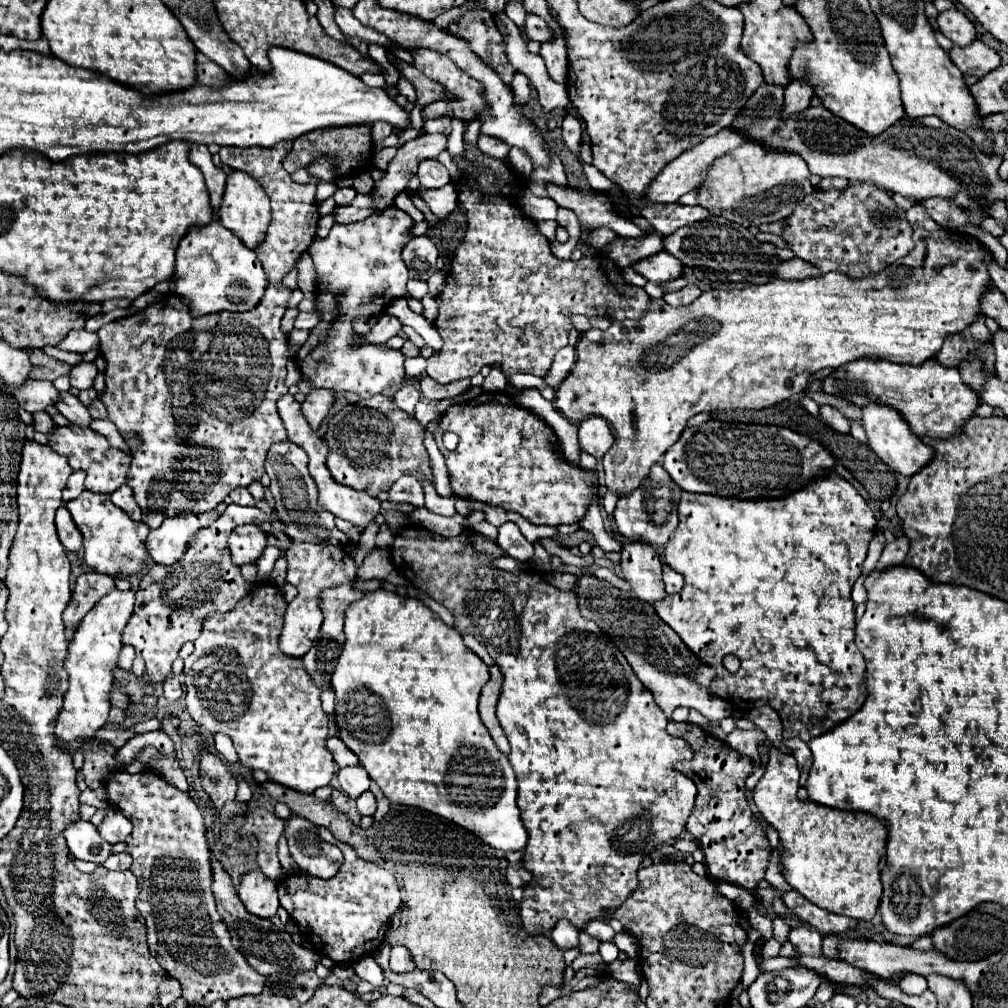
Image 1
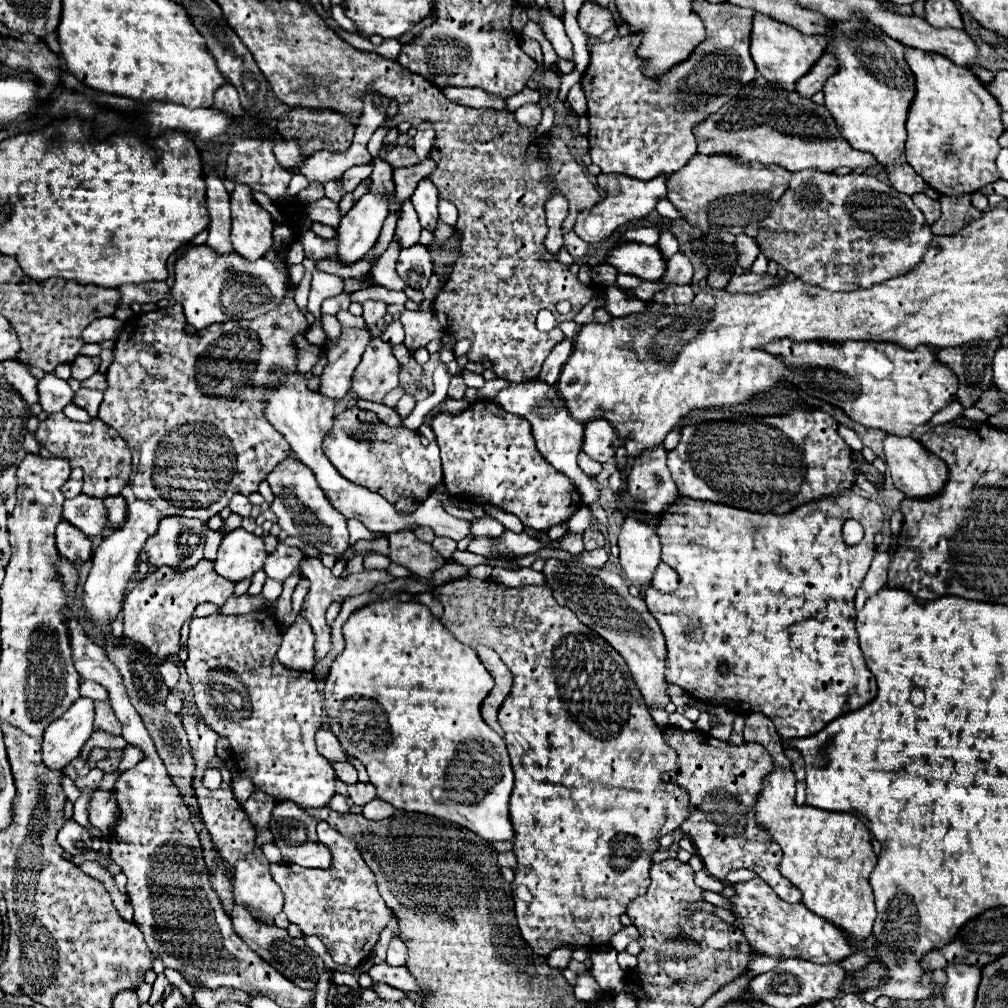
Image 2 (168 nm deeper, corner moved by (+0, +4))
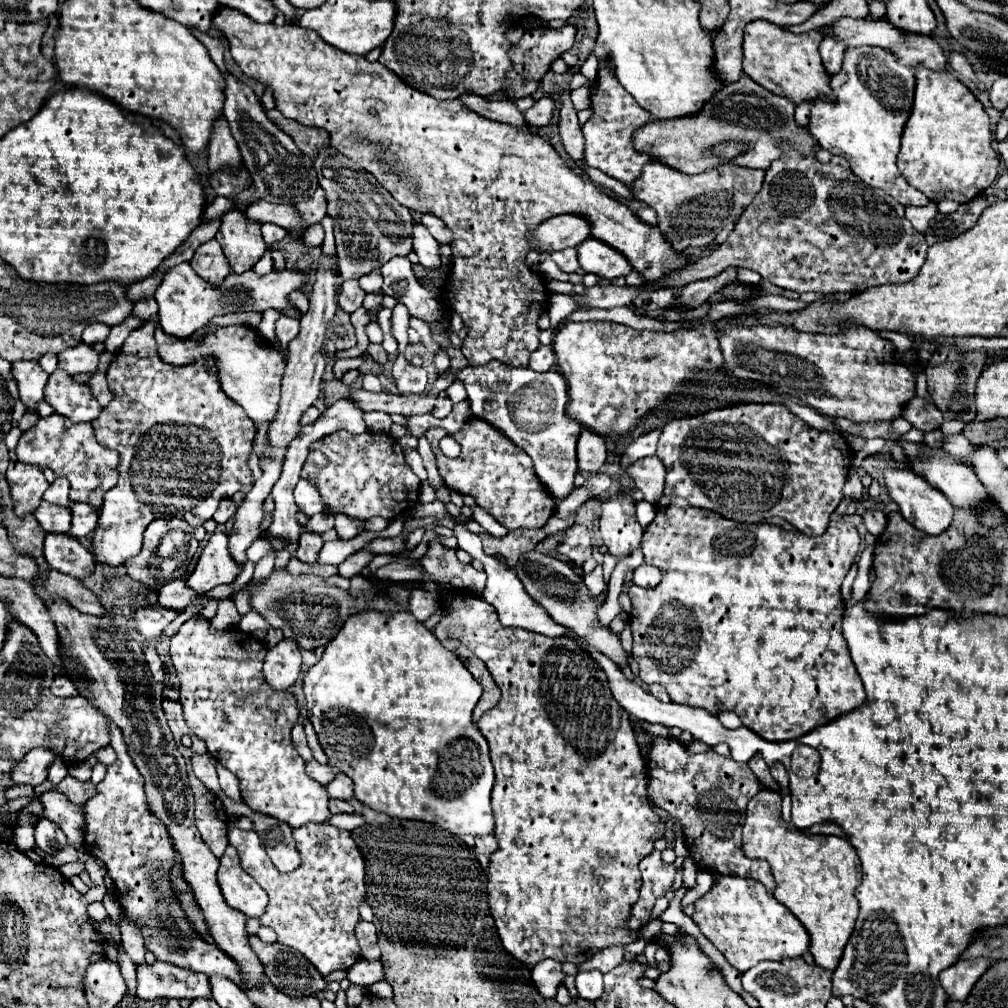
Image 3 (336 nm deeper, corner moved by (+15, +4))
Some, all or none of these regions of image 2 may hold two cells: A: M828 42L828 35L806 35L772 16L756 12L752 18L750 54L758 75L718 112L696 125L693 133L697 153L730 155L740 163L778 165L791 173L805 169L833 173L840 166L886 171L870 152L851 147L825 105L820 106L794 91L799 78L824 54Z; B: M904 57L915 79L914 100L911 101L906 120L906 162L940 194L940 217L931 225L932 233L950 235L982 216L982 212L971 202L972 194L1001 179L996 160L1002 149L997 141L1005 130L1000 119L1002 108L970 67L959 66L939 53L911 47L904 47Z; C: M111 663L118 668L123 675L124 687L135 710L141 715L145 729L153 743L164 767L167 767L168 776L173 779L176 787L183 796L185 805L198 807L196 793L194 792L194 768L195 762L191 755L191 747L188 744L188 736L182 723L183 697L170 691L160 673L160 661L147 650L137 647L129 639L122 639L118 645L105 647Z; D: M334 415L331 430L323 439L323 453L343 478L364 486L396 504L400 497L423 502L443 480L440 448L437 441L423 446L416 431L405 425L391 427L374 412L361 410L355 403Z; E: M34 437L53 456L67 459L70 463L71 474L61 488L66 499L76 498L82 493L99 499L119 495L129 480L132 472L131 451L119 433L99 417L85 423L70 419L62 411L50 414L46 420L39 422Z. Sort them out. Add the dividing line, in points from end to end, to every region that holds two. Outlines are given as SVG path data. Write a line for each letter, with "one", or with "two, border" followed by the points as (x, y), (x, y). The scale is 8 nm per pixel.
A: two, border (758, 75), (762, 75), (770, 82), (784, 89), (793, 91)
B: two, border (940, 195), (957, 195), (966, 192), (971, 195)
C: two, border (170, 691), (162, 704), (171, 713), (181, 714)
D: one
E: two, border (72, 467), (78, 466), (83, 472), (82, 492)

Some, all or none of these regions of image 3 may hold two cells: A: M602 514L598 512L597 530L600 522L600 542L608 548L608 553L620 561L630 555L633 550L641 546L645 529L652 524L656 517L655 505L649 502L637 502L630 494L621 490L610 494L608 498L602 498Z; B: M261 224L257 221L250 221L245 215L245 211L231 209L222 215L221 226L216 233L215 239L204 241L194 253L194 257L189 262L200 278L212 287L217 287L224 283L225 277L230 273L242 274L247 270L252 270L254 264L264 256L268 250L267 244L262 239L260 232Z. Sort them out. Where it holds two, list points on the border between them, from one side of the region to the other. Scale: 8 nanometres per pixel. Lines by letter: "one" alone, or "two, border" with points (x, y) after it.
A: two, border (637, 502), (635, 504), (635, 516), (637, 522), (644, 529)
B: two, border (215, 238), (223, 255), (231, 272)

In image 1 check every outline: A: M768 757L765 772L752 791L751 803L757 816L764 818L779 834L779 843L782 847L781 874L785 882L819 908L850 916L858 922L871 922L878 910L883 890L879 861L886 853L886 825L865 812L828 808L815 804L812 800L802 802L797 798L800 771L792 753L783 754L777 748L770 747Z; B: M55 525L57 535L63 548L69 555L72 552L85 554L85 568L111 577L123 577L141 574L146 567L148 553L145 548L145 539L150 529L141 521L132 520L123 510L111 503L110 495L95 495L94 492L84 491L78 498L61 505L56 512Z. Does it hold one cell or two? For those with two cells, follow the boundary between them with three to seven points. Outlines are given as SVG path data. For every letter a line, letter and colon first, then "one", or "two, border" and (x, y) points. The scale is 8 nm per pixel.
A: one
B: two, border (64, 505), (81, 536), (82, 552)

